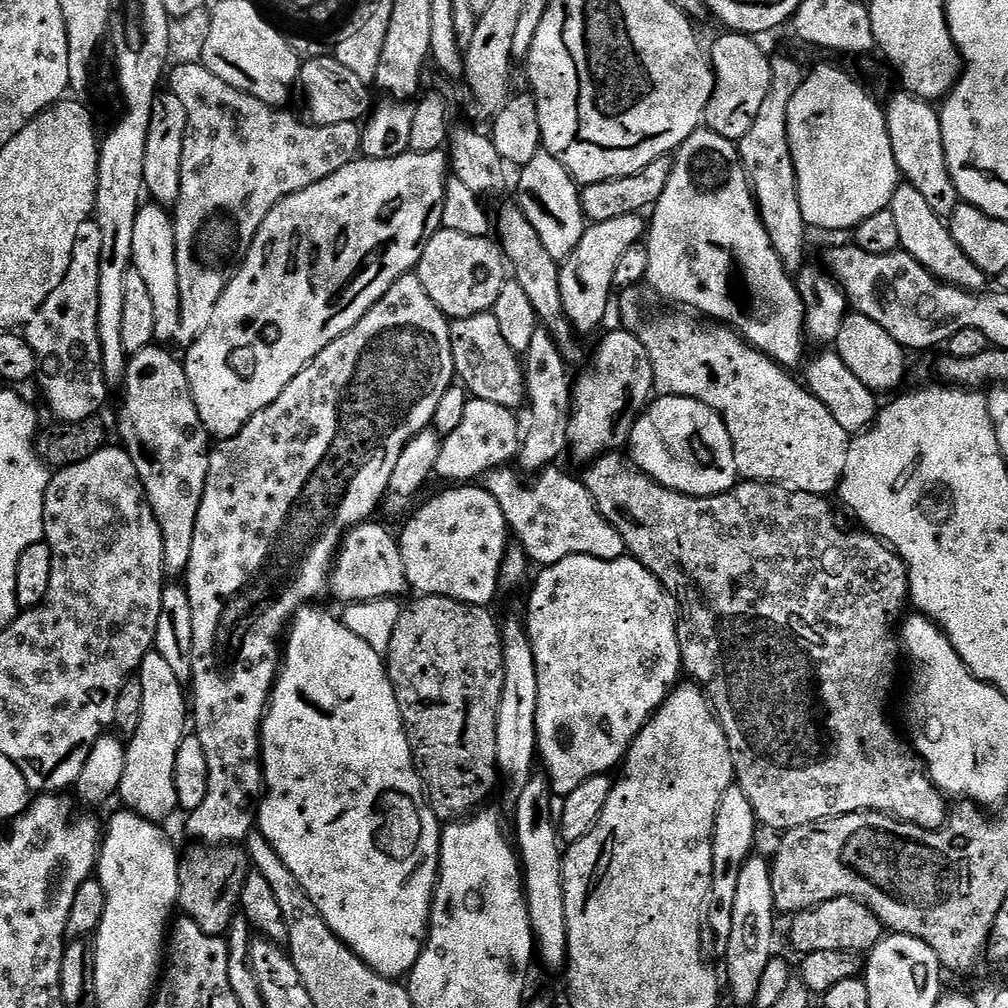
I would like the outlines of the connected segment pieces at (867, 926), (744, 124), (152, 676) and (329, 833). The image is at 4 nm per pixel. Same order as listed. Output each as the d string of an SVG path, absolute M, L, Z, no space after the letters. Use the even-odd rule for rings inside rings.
M835 896L818 906L797 912L791 917L788 940L799 954L818 950L842 950L853 954L867 954L886 935L884 924L862 902L845 896ZM861 952L861 953L860 953Z
M731 30L723 33L710 47L712 71L716 73L714 94L710 98L708 108L704 112L703 123L714 134L722 134L722 138L739 142L754 126L754 118L758 118L758 110L762 110L762 102L766 102L766 94L770 94L769 53L764 53L755 44L753 37Z
M155 650L142 658L138 669L138 679L142 682L142 718L138 730L126 744L126 770L122 770L119 799L124 799L123 807L130 812L137 812L142 818L153 822L165 822L178 812L178 790L174 790L174 762L178 758L178 746L186 734L184 719L190 716L190 704L186 699L186 688L178 682L174 669Z
M305 606L292 618L291 625L286 632L286 643L282 648L280 671L276 677L276 683L272 686L272 699L269 703L268 711L264 714L264 722L260 725L260 763L264 770L265 793L260 802L258 831L266 838L266 842L270 842L270 846L274 846L274 850L278 850L278 858L282 858L282 862L286 862L286 870L290 870L290 874L294 874L294 878L298 878L302 890L306 890L306 894L312 899L314 906L318 906L318 914L322 914L326 926L330 926L330 930L335 936L346 946L350 946L350 950L354 950L354 954L358 954L358 958L362 958L362 962L366 962L378 974L389 978L404 978L407 977L408 973L411 972L414 965L418 962L420 952L424 949L424 941L428 935L428 919L432 913L432 895L436 893L436 879L440 873L440 834L442 822L434 814L432 805L428 803L424 784L416 773L416 763L412 761L408 732L404 729L402 714L398 710L398 698L394 698L394 686L390 686L388 665L385 657L381 653L376 652L374 646L369 646L366 642L362 642L362 638L358 638L358 634L354 634L354 630L347 628L337 617L335 620L330 613L323 612L322 609L316 607L320 606Z

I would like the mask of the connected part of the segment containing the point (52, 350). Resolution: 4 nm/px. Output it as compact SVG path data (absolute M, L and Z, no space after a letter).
M91 227L78 230L78 238L74 242L74 254L70 258L70 270L66 270L66 278L58 282L58 290L46 298L46 302L30 318L22 335L36 355L35 379L40 380L40 392L48 403L50 411L61 424L82 422L93 419L96 412L108 400L110 389L102 370L102 346L98 338L98 262L100 261L100 238Z

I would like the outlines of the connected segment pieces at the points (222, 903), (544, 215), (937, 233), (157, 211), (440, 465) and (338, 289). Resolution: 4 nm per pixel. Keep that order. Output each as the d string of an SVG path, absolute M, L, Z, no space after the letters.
M225 844L223 846L212 846L207 850L200 850L204 852L188 852L183 853L181 862L180 862L180 898L178 901L178 908L187 919L193 920L194 922L198 922L198 926L202 926L202 930L206 934L210 934L211 936L224 936L227 933L228 929L232 926L232 921L234 917L237 915L240 899L242 898L242 886L246 886L246 878L248 877L250 871L250 861L248 859L247 851L243 847L237 846L235 844Z
M543 150L530 158L530 162L523 164L519 172L515 203L519 204L522 214L530 218L530 226L534 226L538 238L542 238L542 246L546 246L550 258L558 262L567 260L568 255L578 246L586 227L584 207L580 205L581 189L566 166Z
M901 183L896 189L890 209L898 228L899 247L910 253L930 275L966 292L983 293L989 287L990 277L982 270L978 270L978 266L974 266L970 258L966 258L958 242L954 242L951 227L945 223L940 214L931 209L929 202L922 198L922 194L912 184Z
M148 202L143 205L134 218L134 250L132 251L132 266L142 274L146 281L152 300L154 301L154 330L156 340L160 342L170 342L176 340L176 331L180 321L180 291L178 290L178 258L176 257L176 226L173 217L167 207L155 202Z
M469 399L466 415L462 422L448 436L443 437L435 475L444 480L460 480L456 482L472 482L475 478L483 478L493 468L499 468L515 461L520 455L522 424L516 421L517 413L506 406L498 406L494 402Z
M409 150L398 158L381 160L357 158L342 166L342 170L330 174L330 178L322 178L322 182L314 182L314 186L306 186L306 190L298 190L276 203L274 210L266 214L266 222L258 226L258 234L252 239L252 245L244 253L234 275L229 279L222 298L218 298L218 306L214 306L214 318L210 318L210 326L202 330L202 334L194 343L187 345L185 352L188 353L182 356L186 378L194 394L194 406L198 406L198 418L202 418L202 426L206 426L209 437L222 441L238 434L238 430L242 430L242 426L246 426L246 422L250 422L254 414L266 410L266 406L270 406L270 402L274 402L274 398L278 398L278 394L282 394L282 390L286 390L286 386L294 382L297 374L311 360L318 358L318 354L322 354L326 346L330 346L330 342L342 338L346 330L355 326L382 299L386 290L390 290L390 286L398 282L398 278L409 275L419 265L424 241L428 239L430 233L438 232L442 227L440 210L444 206L444 186L448 182L449 175L450 160L443 151Z

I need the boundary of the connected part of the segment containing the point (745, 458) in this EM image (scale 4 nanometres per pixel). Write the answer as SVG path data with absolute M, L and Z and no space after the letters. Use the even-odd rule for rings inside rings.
M625 288L619 293L620 296L620 320L625 329L638 333L642 346L646 346L646 354L650 354L650 366L652 367L652 387L656 396L685 396L694 398L702 402L710 410L714 410L722 418L726 430L732 439L734 446L734 462L736 463L736 475L741 481L756 480L760 484L783 484L785 488L792 488L796 492L805 492L815 496L828 496L835 493L840 487L840 479L846 470L846 454L852 445L852 436L836 419L830 410L816 397L813 392L809 392L807 387L799 379L792 377L793 373L784 368L781 364L770 359L765 352L759 352L752 345L744 341L744 337L739 332L728 326L721 326L716 322L701 322L699 319L687 320L684 316L660 316L657 320L648 320L640 328L640 315L644 312L644 304L640 301L639 291L636 288Z

